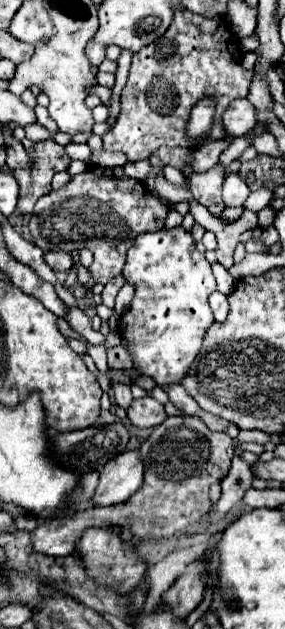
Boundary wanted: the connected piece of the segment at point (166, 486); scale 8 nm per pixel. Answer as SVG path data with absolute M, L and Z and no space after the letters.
M170 416L152 436L140 446L140 454L146 466L146 482L134 498L130 498L124 508L84 508L72 516L52 518L40 524L30 534L30 542L38 554L44 556L70 556L82 532L90 526L120 526L126 538L136 538L138 542L144 536L152 540L168 538L174 532L186 528L188 524L198 522L212 508L208 490L212 484L222 482L228 476L232 466L232 438L228 434L212 432L198 416Z

